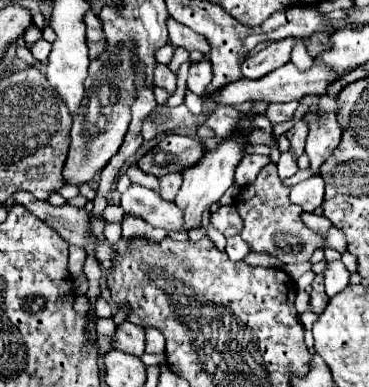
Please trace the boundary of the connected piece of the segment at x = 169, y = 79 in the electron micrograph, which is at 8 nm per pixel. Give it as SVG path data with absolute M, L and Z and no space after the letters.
M157 65L157 71L155 71L155 79L153 83L161 89L165 89L167 93L175 93L175 75L169 71L167 65Z

